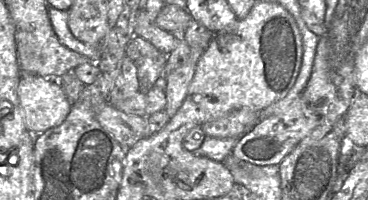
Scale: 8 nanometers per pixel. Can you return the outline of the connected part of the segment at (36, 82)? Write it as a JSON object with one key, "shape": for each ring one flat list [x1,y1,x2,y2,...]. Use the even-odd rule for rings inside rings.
{"shape":[[21,74,17,91,25,126,33,134,59,126,72,109,57,79]]}

